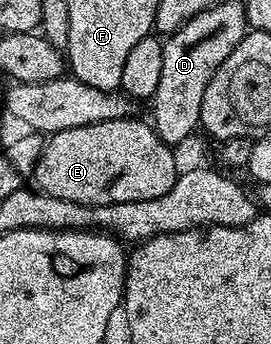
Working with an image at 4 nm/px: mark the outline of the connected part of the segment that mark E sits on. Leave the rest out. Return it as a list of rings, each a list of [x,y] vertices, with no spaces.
[[[137,118],[94,122],[90,126],[74,126],[74,130],[51,133],[45,139],[44,149],[36,159],[34,184],[46,196],[66,198],[75,204],[117,204],[158,198],[174,186],[178,175],[173,145],[162,142],[151,123]]]

